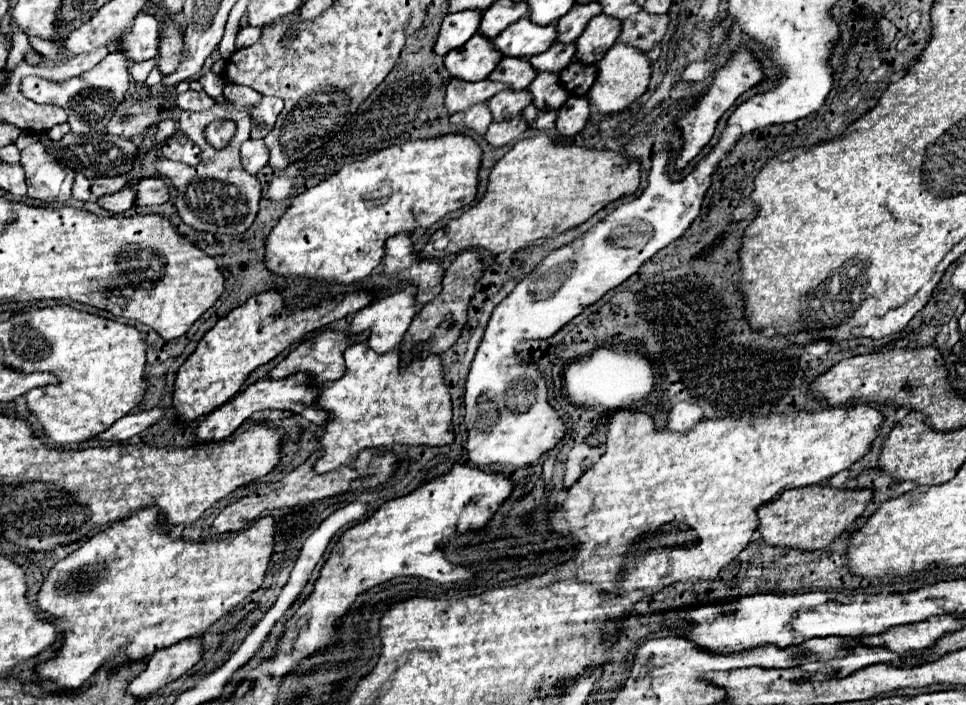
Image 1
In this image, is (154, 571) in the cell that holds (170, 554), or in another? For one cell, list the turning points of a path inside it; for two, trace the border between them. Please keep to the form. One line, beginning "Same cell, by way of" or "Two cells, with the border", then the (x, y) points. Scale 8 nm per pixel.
Same cell, by way of (158, 560)

